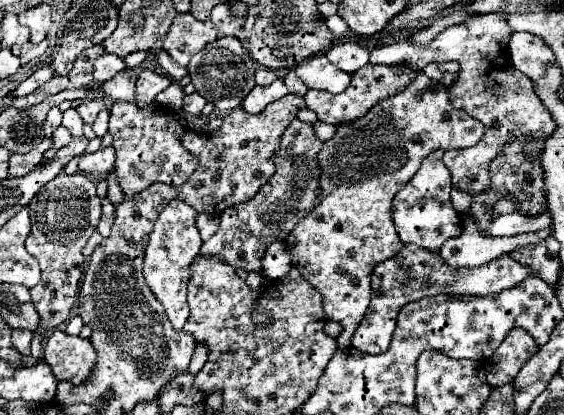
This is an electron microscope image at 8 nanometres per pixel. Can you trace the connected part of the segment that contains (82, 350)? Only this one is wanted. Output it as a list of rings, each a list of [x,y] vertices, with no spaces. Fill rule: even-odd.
[[[52,331],[44,341],[44,361],[52,367],[58,381],[80,385],[96,363],[96,351],[88,339],[72,337],[64,331]]]

